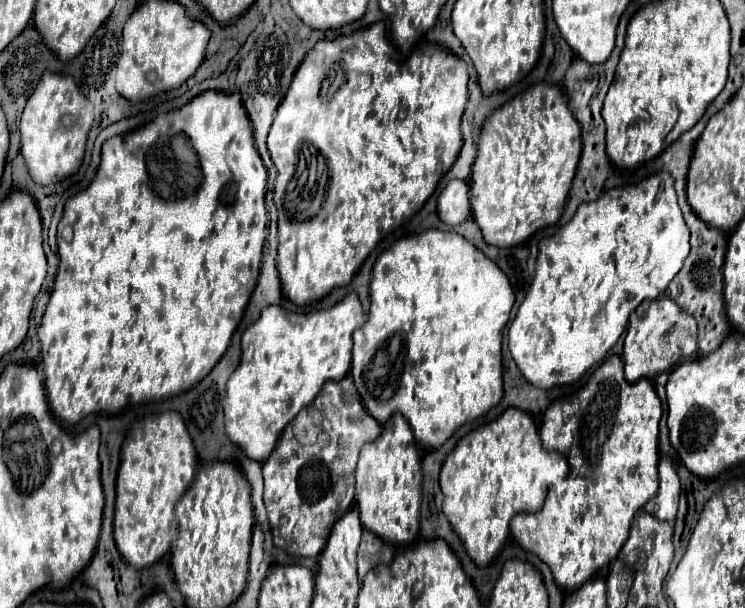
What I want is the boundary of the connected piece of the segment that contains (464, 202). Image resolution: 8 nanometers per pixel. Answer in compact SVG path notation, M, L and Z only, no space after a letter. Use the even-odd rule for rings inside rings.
M452 180L446 184L438 198L438 216L444 224L458 226L470 216L468 190L468 184L460 180Z

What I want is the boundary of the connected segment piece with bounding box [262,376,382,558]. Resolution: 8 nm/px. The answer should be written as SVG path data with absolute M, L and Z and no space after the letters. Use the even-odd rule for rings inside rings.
M352 378L326 382L320 394L288 424L276 450L262 464L264 506L274 546L288 554L316 558L334 522L354 504L354 472L362 446L380 436L382 426L366 412Z

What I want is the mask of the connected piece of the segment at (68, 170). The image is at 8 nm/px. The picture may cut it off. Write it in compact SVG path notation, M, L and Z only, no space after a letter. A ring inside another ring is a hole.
M48 72L42 76L34 94L26 102L26 108L18 124L22 140L20 154L24 156L28 172L36 184L50 186L78 172L84 158L92 120L94 120L92 104L80 94L74 78ZM64 116L74 116L76 122L68 128L62 122Z

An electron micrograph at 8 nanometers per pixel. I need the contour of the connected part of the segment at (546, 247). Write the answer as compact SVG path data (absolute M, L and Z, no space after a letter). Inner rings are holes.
M660 172L660 174L652 174L650 178L642 180L640 184L624 186L624 188L612 188L612 190L604 192L598 200L580 206L580 210L574 214L574 218L566 226L562 226L554 236L544 238L540 242L538 258L536 258L536 276L534 276L534 282L532 282L526 298L524 298L524 302L520 304L520 308L516 312L516 318L512 320L512 324L508 328L508 348L512 352L514 362L518 364L520 372L524 374L524 378L528 382L532 382L534 386L544 388L544 390L550 390L554 386L564 386L564 384L578 382L594 364L604 360L608 350L618 342L618 338L622 336L622 332L628 326L628 318L630 318L632 310L636 310L636 306L642 300L656 298L656 296L660 296L666 290L668 282L682 268L688 252L690 252L690 232L688 232L688 226L684 224L684 218L682 218L682 212L680 212L680 206L678 206L678 200L676 200L676 192L674 192L674 182L672 182L670 174Z

